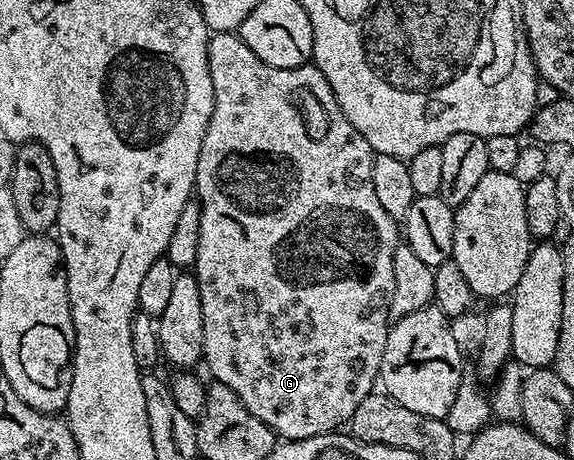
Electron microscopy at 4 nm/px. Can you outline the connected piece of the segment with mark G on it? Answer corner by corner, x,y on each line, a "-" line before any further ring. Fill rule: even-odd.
216,32
208,40
208,67
210,68
210,80
214,88
214,112
210,116
206,136
202,140
202,148
198,156
198,168
196,169
196,185
194,187
195,197
200,203
200,235
198,236
198,256
196,257
194,273
200,299
202,300
203,361
205,363
208,361
208,366
212,369
213,374
211,377
217,382
226,384
226,388
233,390
238,396
238,400
242,400
246,409
254,416
258,416
258,420
266,423
281,439
297,442
298,440
306,440
310,436
333,433
337,428
343,427
340,426
343,422
344,425
351,423
354,408
358,408
358,404
362,404
362,400
366,400
366,396
373,393
372,381
375,383
380,377
382,352
386,348
386,340
390,329
388,305
394,292
394,248
398,244
398,222
397,219
391,218
382,209
382,204
378,204
378,196
374,193
374,184
370,180
370,168
374,157
372,145
366,140
366,136
362,136
362,132
358,132
354,128
354,124
350,124
350,120
346,120
346,116
326,80
326,76
322,76
322,72
314,64
305,64
298,68
274,68
270,64
258,60
258,56
254,56
254,52
250,52
248,45
235,33

